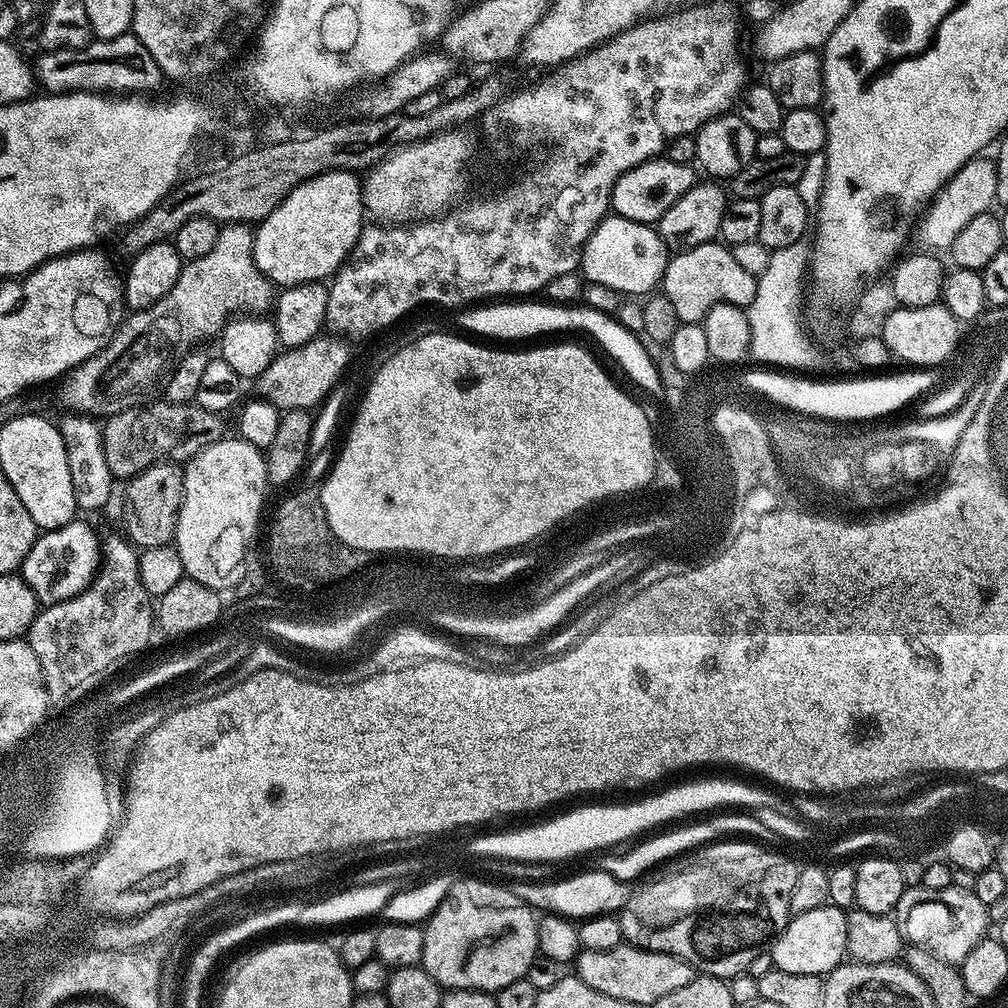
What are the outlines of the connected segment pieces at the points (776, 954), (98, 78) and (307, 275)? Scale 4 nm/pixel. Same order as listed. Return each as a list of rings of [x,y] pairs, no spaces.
[[[830,903],[824,904],[818,910],[806,910],[806,914],[798,914],[789,919],[785,928],[779,929],[778,935],[771,941],[770,951],[775,967],[786,970],[786,974],[814,974],[824,976],[835,970],[838,965],[845,963],[848,943],[846,942],[846,912],[845,909],[835,908]]]
[[[131,34],[109,40],[93,39],[84,48],[45,51],[42,56],[40,61],[35,61],[34,71],[48,94],[148,94],[144,92],[154,91],[162,81],[158,62],[150,58],[150,50]]]
[[[323,172],[299,184],[269,216],[259,221],[252,257],[266,279],[284,290],[296,284],[327,281],[351,256],[365,223],[364,216],[361,177],[355,172]]]

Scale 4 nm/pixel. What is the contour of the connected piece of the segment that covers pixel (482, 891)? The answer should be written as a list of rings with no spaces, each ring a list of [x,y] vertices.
[[[464,878],[453,879],[448,893],[435,905],[432,914],[423,925],[420,964],[430,978],[437,981],[441,989],[473,988],[494,994],[509,982],[518,982],[518,978],[527,976],[530,962],[534,962],[539,953],[537,913],[528,904],[523,908],[504,908],[504,904],[523,904],[522,898],[516,897],[512,900],[515,896],[513,893],[511,896],[504,896],[504,890],[496,892],[500,886],[496,882],[491,888],[484,888],[487,881],[484,878],[474,878],[471,884],[468,884]]]

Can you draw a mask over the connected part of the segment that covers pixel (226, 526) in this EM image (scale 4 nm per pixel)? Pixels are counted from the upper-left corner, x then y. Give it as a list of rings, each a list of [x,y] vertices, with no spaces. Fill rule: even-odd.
[[[225,438],[203,448],[197,456],[183,465],[184,497],[176,523],[176,539],[174,546],[182,558],[185,577],[202,582],[202,586],[216,589],[216,574],[220,570],[222,558],[224,564],[232,566],[238,560],[246,560],[242,554],[242,544],[246,546],[246,538],[254,540],[260,524],[260,511],[264,508],[264,491],[270,488],[268,482],[268,461],[261,449],[250,442],[239,438]]]

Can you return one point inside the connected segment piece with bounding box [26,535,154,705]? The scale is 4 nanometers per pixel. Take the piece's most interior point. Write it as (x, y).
(79, 640)

